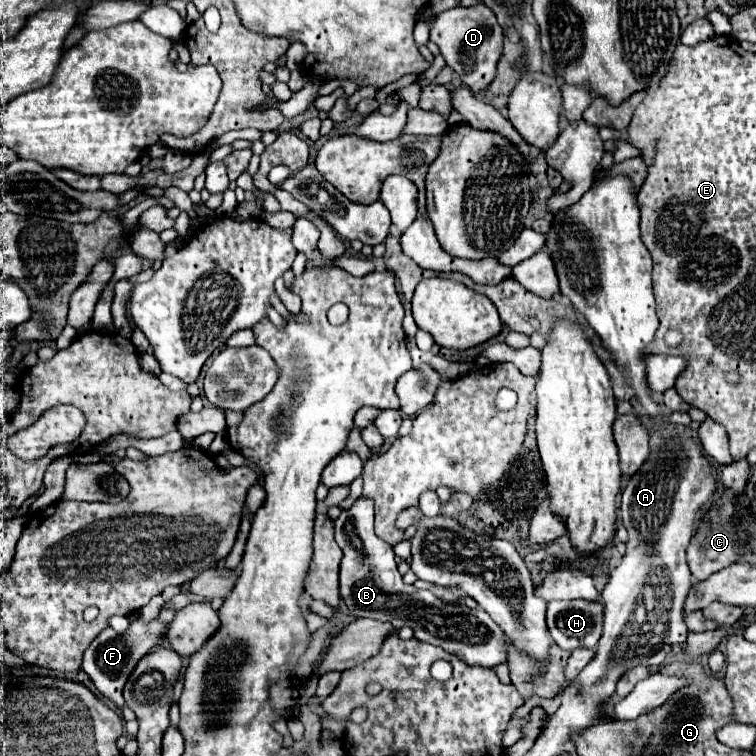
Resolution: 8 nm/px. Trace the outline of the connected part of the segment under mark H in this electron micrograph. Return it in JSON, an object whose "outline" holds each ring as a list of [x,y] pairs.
{"outline":[[[602,599],[586,601],[550,601],[546,623],[558,647],[574,651],[578,647],[596,647],[602,637],[604,603]]]}

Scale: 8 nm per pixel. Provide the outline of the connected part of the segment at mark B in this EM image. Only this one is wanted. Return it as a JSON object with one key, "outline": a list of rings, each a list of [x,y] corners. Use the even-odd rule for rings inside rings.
{"outline":[[[360,497],[348,511],[342,511],[340,517],[334,521],[336,527],[336,543],[344,551],[342,563],[340,563],[340,597],[346,603],[346,607],[356,615],[356,617],[368,617],[376,619],[382,623],[390,623],[394,629],[410,627],[414,631],[414,637],[418,641],[442,647],[444,651],[458,655],[464,663],[470,665],[480,665],[480,667],[496,667],[506,661],[506,651],[504,651],[504,633],[502,629],[490,619],[490,615],[482,609],[468,609],[466,605],[452,605],[440,601],[432,591],[420,591],[416,587],[408,587],[402,581],[402,575],[396,569],[394,561],[394,551],[392,547],[378,539],[374,533],[374,503],[370,499]]]}

